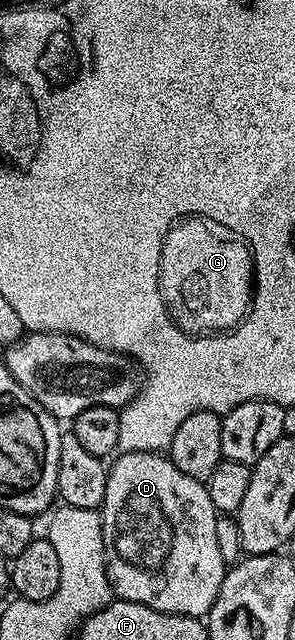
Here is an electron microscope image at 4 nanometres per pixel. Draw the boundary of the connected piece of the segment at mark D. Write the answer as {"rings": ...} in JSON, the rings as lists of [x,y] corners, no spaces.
{"rings":[[[128,450],[119,453],[114,460],[114,466],[112,462],[106,475],[106,491],[100,507],[106,545],[106,571],[113,593],[123,602],[135,602],[160,612],[205,619],[228,569],[216,545],[216,520],[220,511],[212,504],[212,496],[208,496],[205,482],[182,472],[173,459],[162,452]]]}

